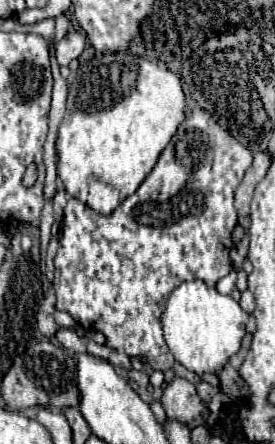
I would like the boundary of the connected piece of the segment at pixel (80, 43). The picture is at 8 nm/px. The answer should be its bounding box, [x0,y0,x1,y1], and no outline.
[56,30,86,66]

